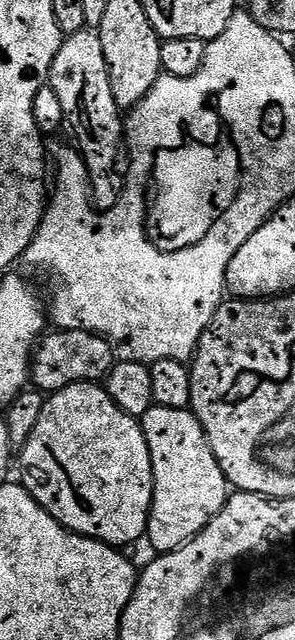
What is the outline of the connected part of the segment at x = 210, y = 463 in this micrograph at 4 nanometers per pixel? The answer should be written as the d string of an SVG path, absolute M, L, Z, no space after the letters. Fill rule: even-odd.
M158 408L139 417L153 467L153 505L147 538L158 554L183 546L223 510L231 495L219 462L209 445L205 427L189 408Z

